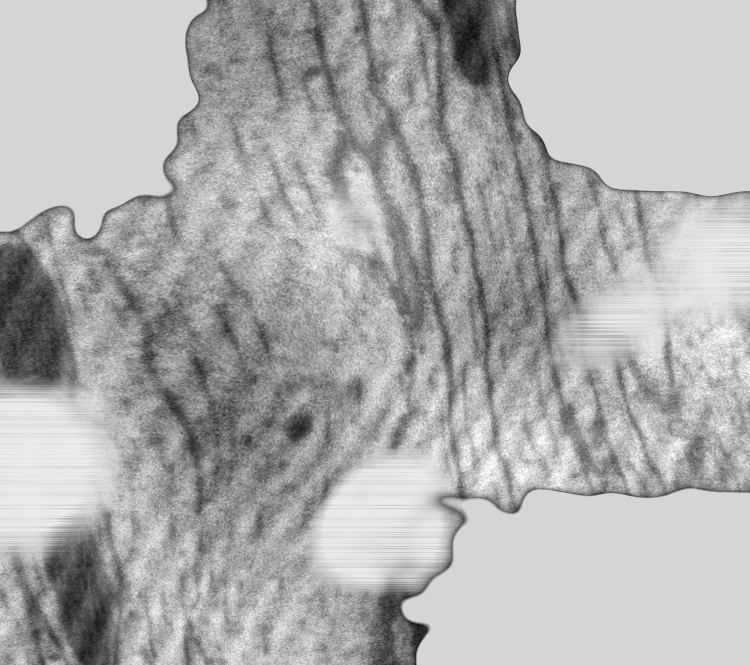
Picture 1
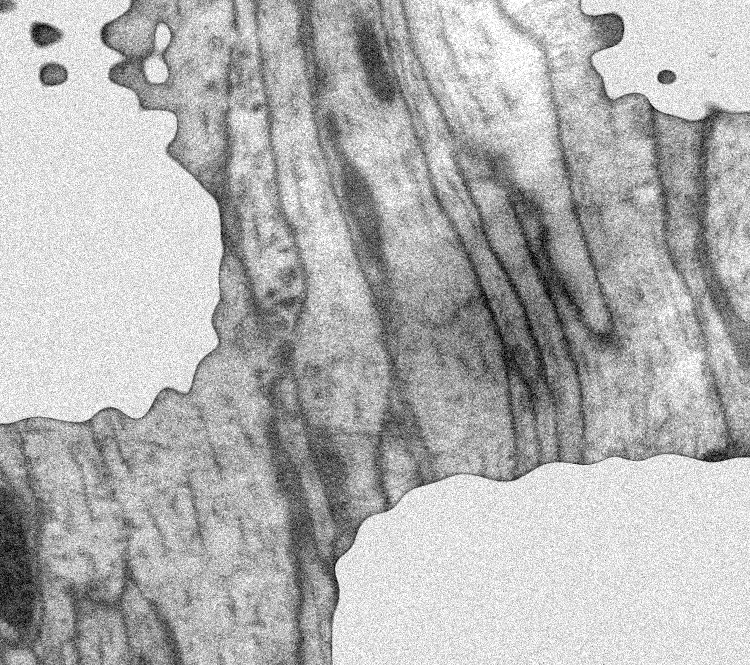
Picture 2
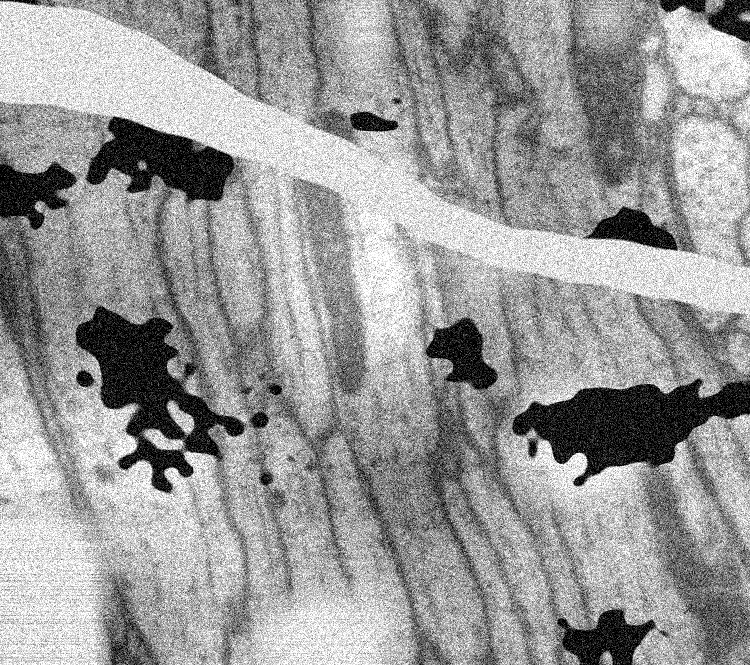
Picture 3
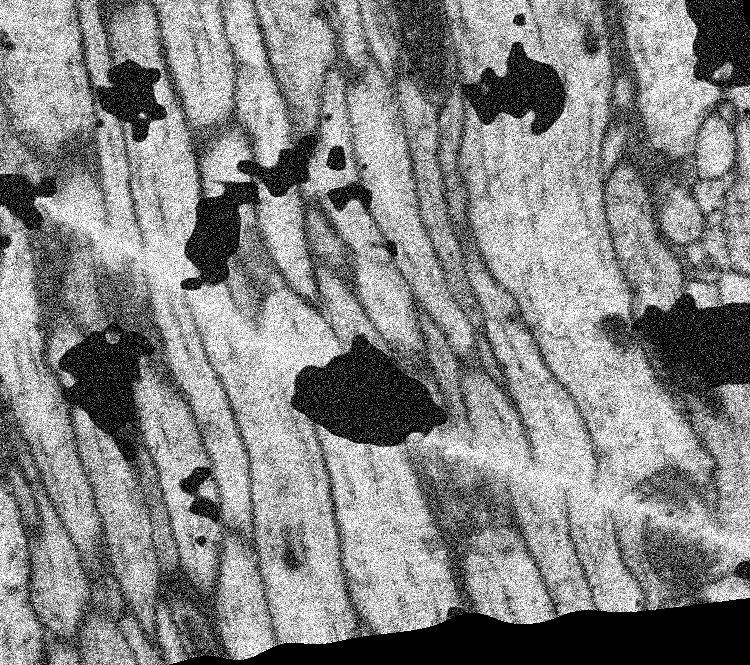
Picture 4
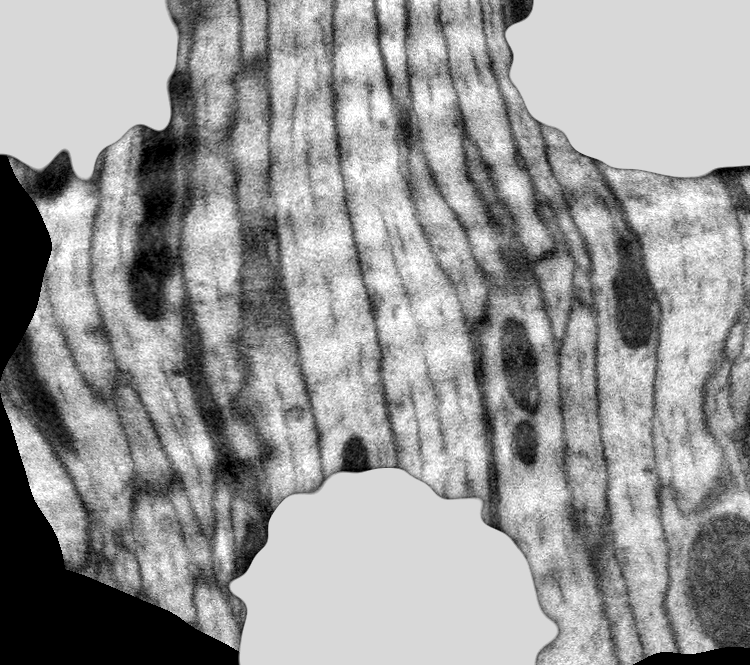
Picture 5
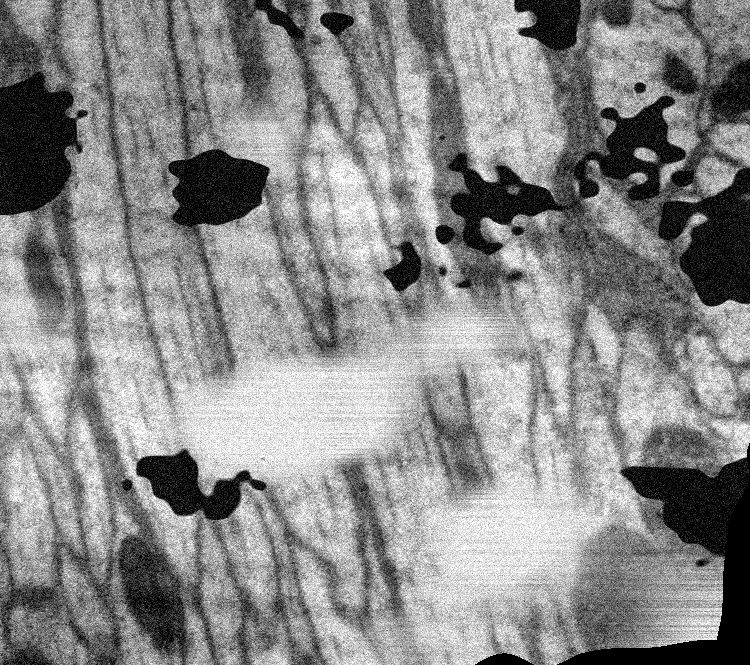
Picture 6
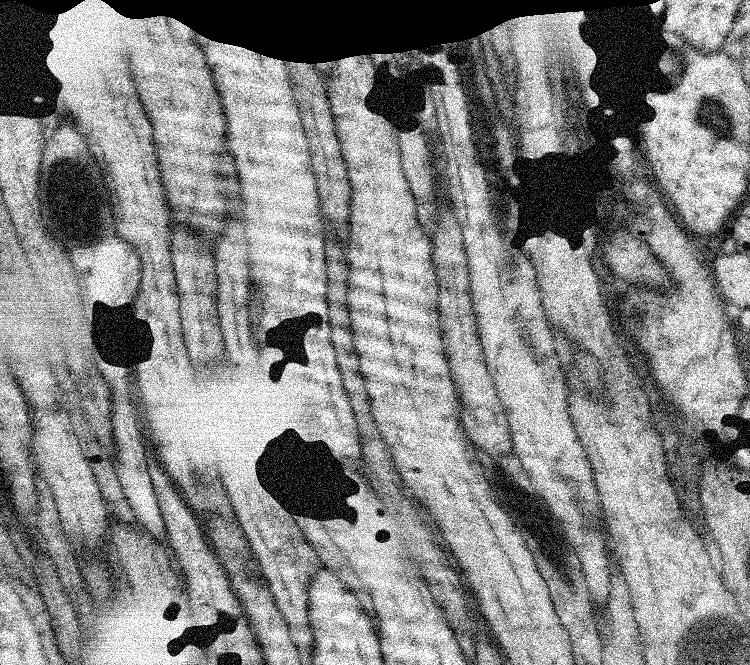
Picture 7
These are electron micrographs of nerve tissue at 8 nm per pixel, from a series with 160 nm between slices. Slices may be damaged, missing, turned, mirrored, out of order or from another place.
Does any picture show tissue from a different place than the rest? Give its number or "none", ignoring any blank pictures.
none

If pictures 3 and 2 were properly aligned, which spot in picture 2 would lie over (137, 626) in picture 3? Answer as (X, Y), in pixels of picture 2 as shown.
(150, 566)

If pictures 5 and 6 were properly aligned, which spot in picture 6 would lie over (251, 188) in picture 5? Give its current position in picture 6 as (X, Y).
(119, 252)

